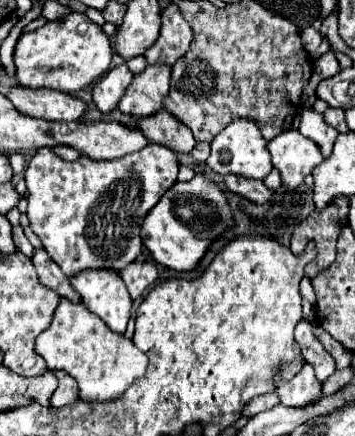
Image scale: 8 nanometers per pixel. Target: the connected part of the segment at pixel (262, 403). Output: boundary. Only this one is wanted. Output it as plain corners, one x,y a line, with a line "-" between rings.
273,393
255,397
245,406
242,416
251,418
256,414
269,410
278,404
279,399
276,395
273,395

